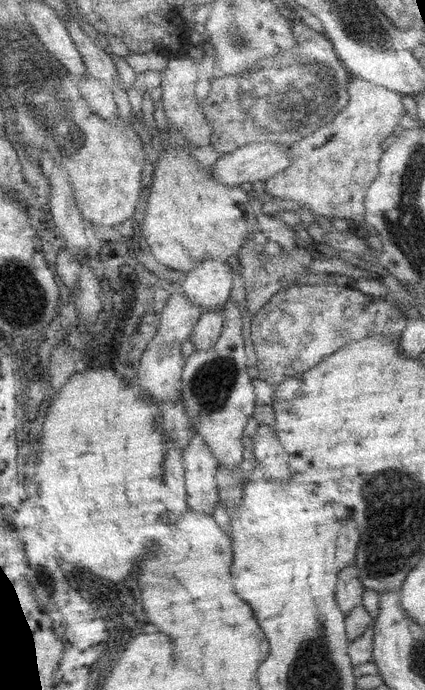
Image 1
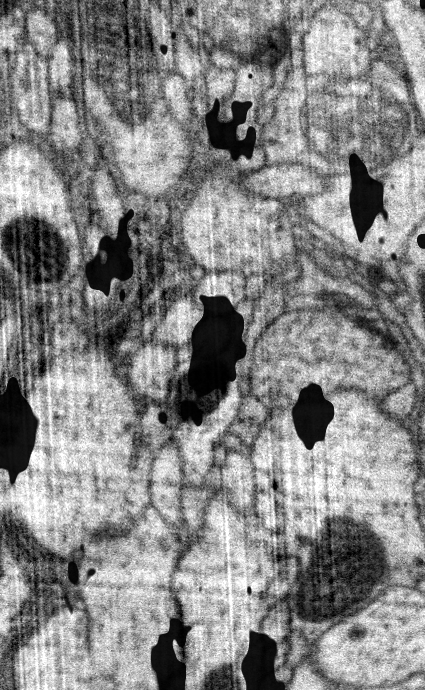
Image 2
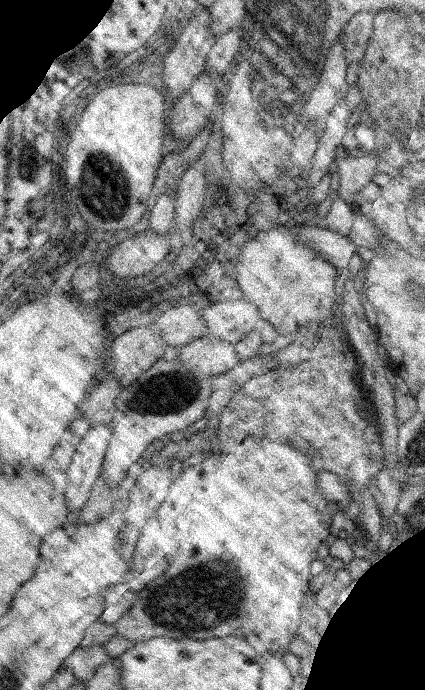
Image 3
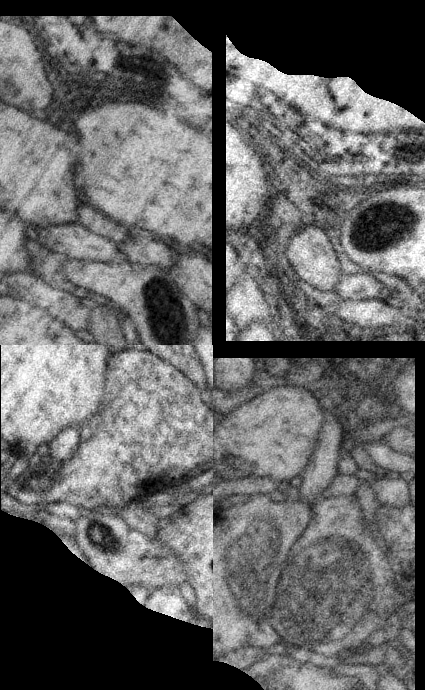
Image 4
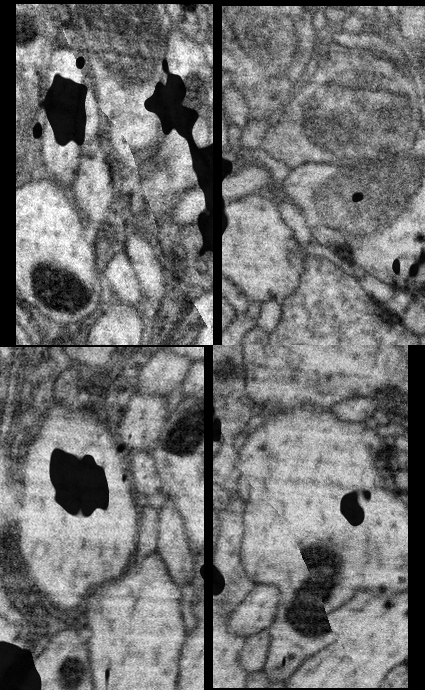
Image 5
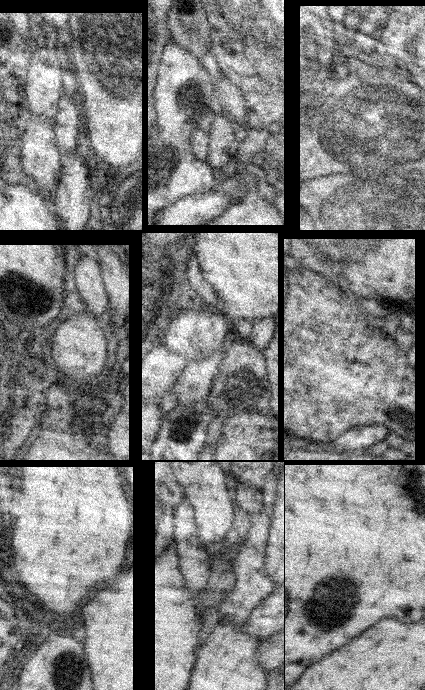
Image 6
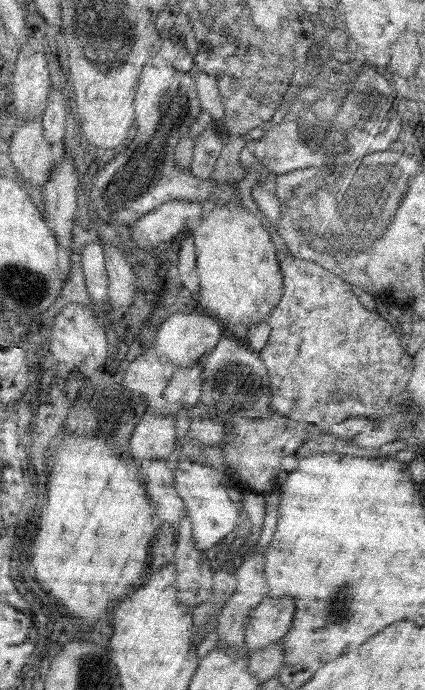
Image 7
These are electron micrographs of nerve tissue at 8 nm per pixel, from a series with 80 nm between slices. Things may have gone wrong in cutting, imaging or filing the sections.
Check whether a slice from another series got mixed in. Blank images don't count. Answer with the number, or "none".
none

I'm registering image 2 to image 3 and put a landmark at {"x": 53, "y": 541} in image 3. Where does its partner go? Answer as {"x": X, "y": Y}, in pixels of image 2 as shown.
{"x": 184, "y": 583}

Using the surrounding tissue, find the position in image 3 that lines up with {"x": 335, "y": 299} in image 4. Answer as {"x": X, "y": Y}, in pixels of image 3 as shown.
{"x": 170, "y": 245}

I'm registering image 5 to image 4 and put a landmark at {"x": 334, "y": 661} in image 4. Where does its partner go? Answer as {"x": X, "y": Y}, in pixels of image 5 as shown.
{"x": 414, "y": 73}

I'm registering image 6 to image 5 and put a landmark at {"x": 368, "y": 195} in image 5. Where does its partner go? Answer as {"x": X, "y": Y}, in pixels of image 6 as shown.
{"x": 381, "y": 207}

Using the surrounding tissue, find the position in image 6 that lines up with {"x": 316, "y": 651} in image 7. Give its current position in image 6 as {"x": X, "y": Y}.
{"x": 304, "y": 653}

